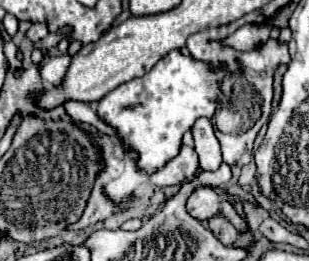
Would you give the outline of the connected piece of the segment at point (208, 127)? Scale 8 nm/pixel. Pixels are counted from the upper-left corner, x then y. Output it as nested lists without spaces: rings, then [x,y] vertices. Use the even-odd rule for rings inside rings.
[[[201,117],[193,125],[193,137],[195,137],[195,151],[199,155],[199,163],[203,171],[215,171],[221,165],[221,149],[219,141],[213,133],[213,125],[209,119]]]

